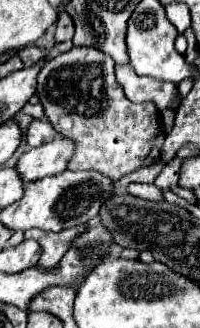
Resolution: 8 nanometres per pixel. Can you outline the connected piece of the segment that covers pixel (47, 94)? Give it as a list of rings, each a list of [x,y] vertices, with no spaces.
[[[72,47],[52,61],[46,61],[38,73],[36,95],[52,127],[74,141],[74,153],[68,169],[92,169],[116,181],[132,171],[152,165],[160,159],[160,147],[166,139],[160,129],[160,117],[154,103],[130,103],[114,79],[114,61],[94,47]]]

